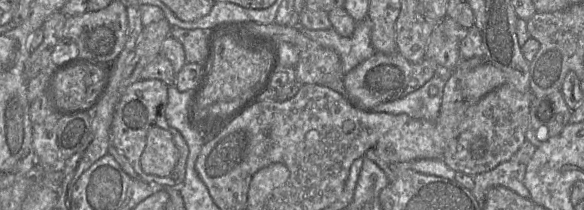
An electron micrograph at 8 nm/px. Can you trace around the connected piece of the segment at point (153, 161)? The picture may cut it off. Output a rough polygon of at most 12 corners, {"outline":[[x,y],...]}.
{"outline":[[151,128],[140,159],[149,175],[168,176],[179,152],[171,133]]}

